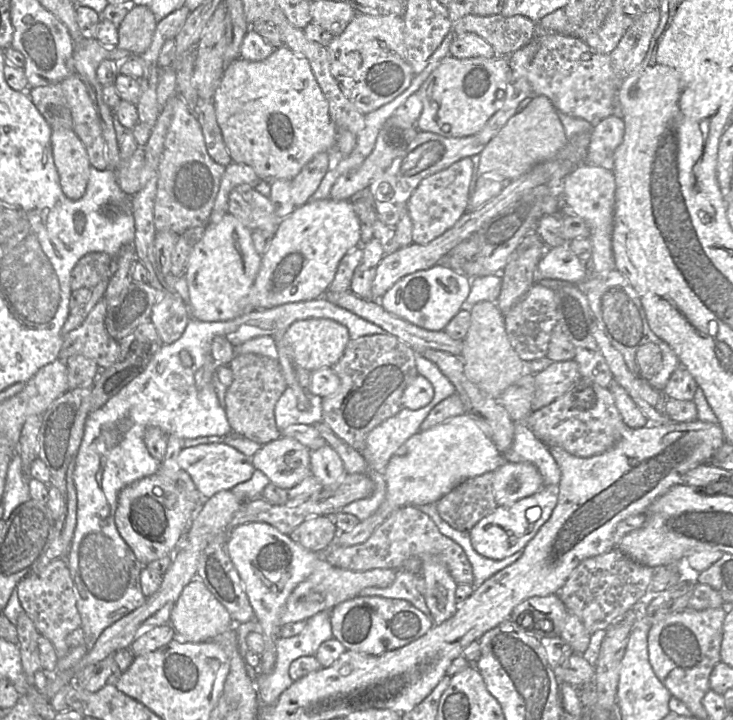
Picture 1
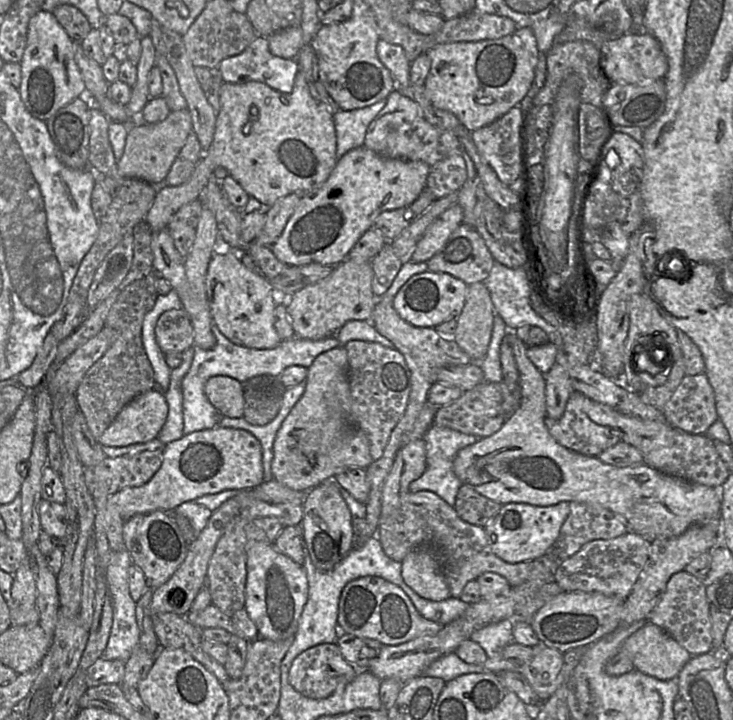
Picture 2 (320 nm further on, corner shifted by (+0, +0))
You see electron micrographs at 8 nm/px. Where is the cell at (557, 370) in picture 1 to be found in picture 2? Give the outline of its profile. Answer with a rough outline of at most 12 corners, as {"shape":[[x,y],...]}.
{"shape":[[501,383],[439,407],[433,425],[485,438],[505,421]]}

